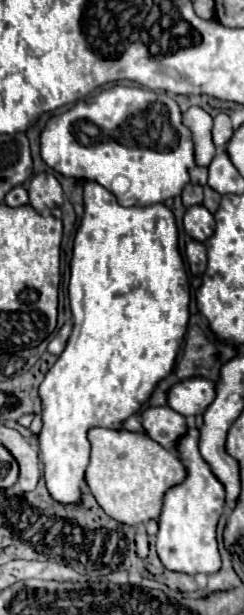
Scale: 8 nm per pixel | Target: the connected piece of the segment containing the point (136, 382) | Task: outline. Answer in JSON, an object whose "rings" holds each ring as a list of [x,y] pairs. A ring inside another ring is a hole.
{"rings":[[[86,182],[84,220],[74,238],[68,294],[74,328],[66,350],[58,356],[56,364],[40,384],[44,426],[38,434],[38,442],[50,494],[62,504],[78,504],[84,470],[90,460],[86,438],[88,428],[120,428],[122,420],[132,416],[148,400],[154,386],[172,372],[188,328],[188,276],[178,252],[178,230],[170,208],[164,204],[124,208],[112,192],[106,192],[96,182]]]}

